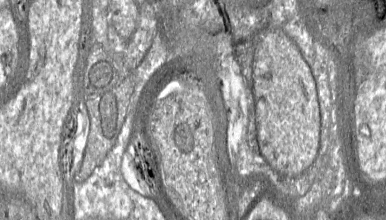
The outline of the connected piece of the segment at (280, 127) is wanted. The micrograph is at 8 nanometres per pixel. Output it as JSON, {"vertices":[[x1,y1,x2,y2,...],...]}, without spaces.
{"vertices":[[266,28,256,35,252,76,260,153,280,175,298,176,314,162,320,141,320,109,311,69,289,36,280,28]]}

